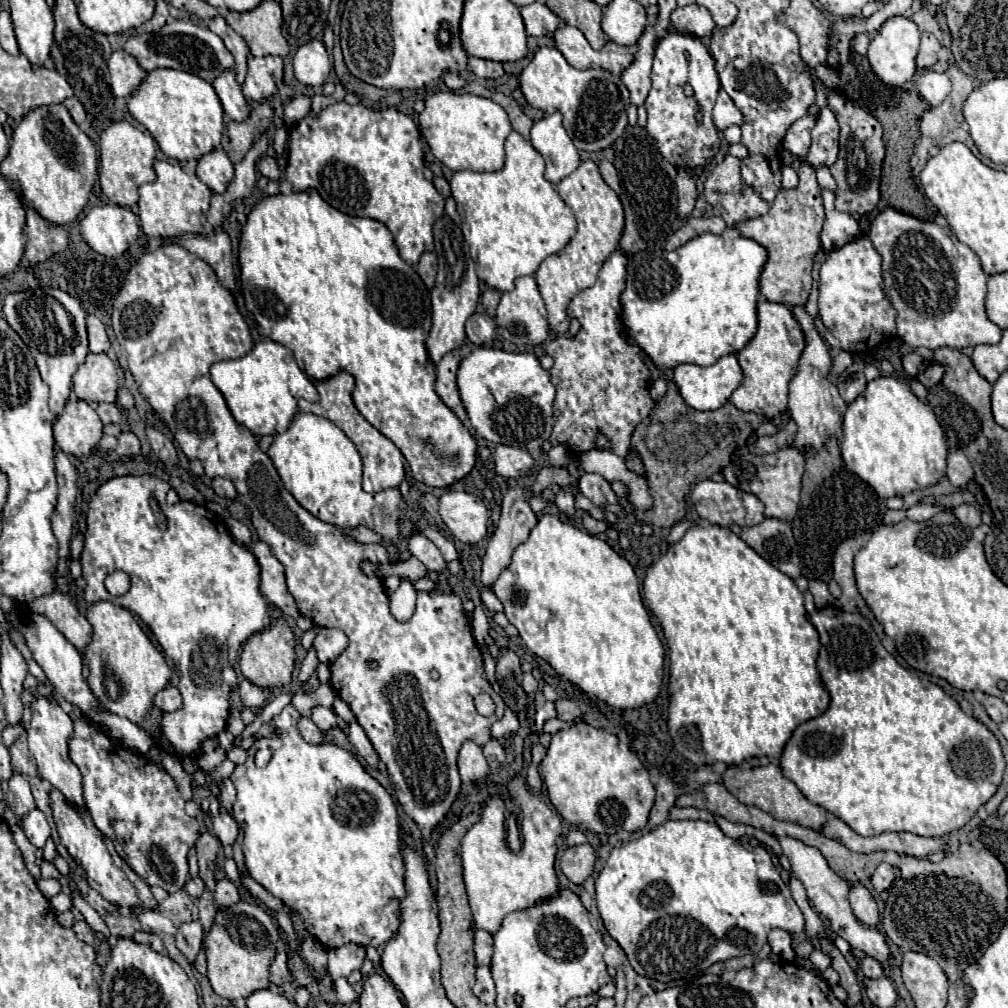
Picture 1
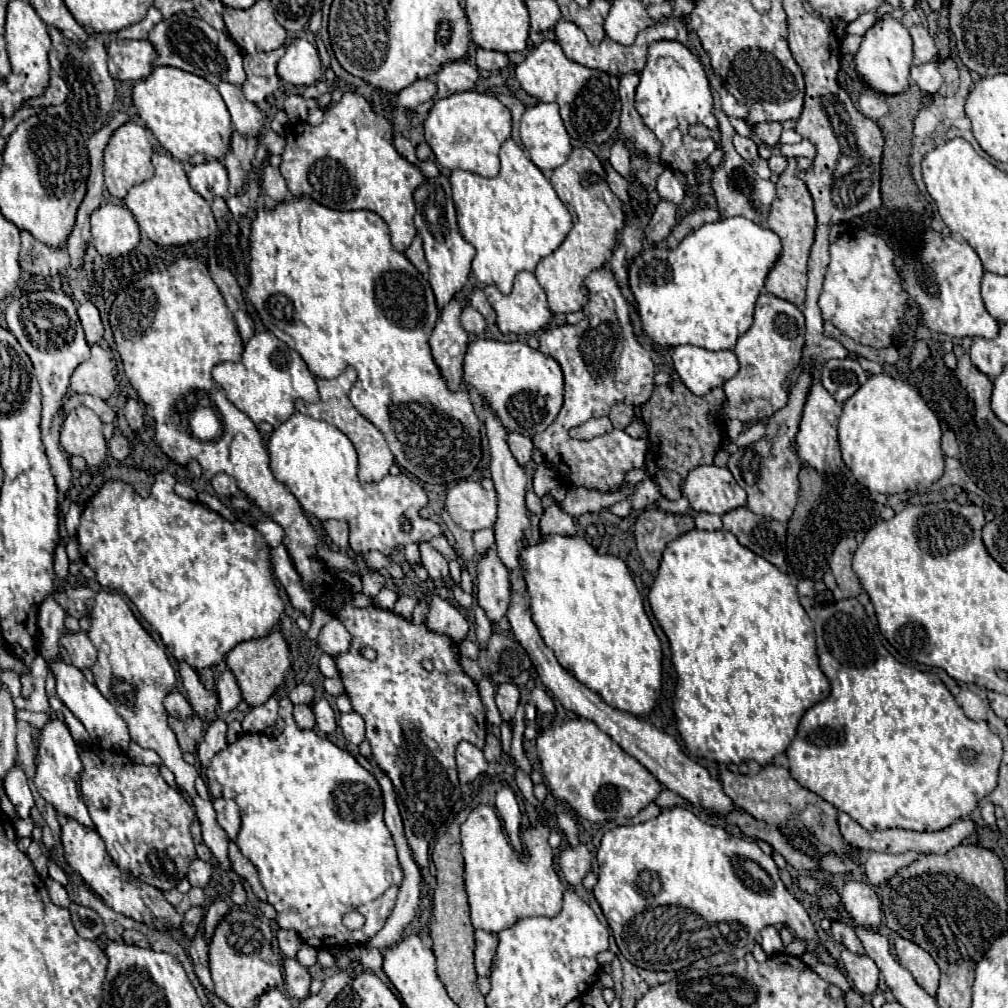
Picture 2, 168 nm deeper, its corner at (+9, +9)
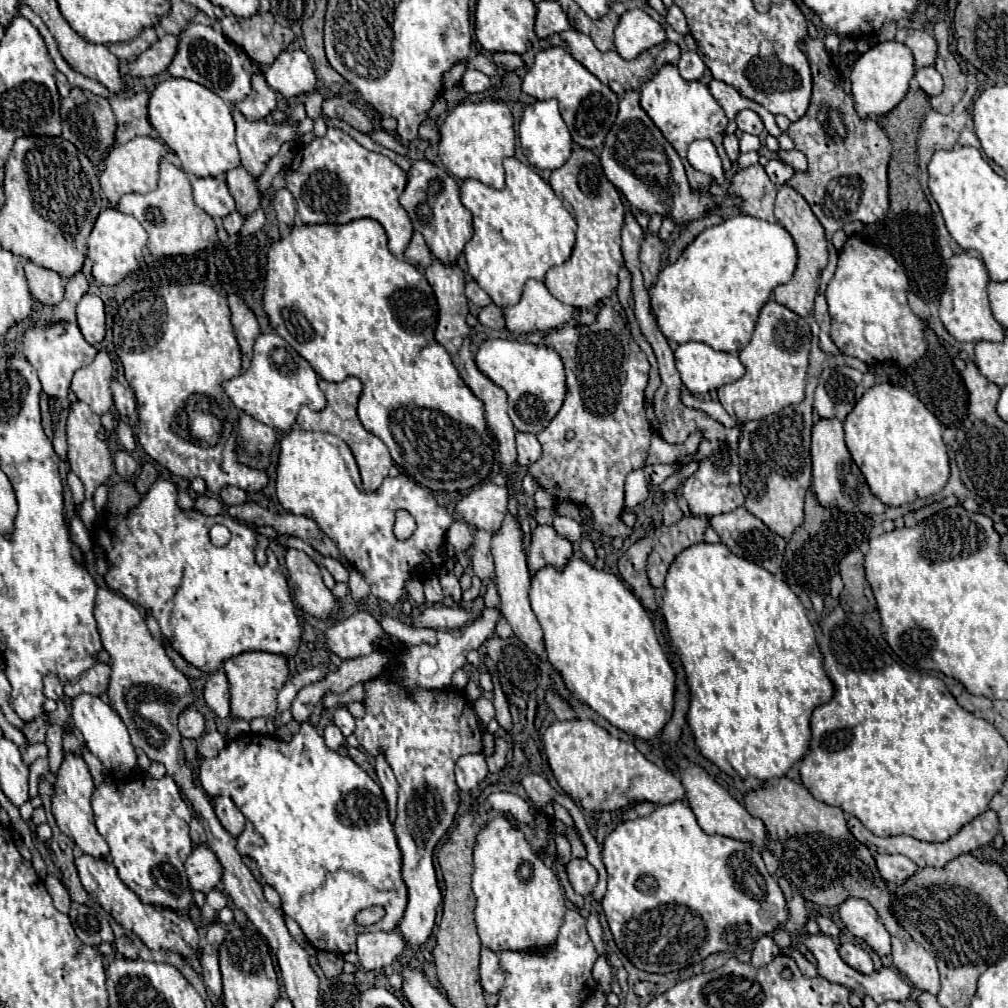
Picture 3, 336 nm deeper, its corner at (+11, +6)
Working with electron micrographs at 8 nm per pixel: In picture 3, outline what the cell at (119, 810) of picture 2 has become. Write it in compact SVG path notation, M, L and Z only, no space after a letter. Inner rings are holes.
M109 778L103 784L97 784L93 792L93 812L97 830L111 848L111 860L119 878L141 898L141 902L187 912L193 904L193 894L183 864L193 850L189 838L193 812L173 778L137 778L133 782Z

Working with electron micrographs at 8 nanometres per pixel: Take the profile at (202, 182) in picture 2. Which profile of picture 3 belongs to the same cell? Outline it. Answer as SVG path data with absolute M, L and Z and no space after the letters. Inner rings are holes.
M191 176L193 200L211 218L225 218L235 210L235 200L225 184L223 176L217 178L195 178Z

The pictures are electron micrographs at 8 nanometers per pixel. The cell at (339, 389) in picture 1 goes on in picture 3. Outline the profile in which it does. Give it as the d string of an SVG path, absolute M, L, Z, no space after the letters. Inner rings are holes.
M349 376L347 380L335 384L335 382L327 382L327 380L319 380L319 386L323 390L323 394L327 396L327 406L325 410L321 412L313 412L313 410L299 410L297 414L297 424L301 430L319 430L319 432L329 432L329 434L335 434L339 436L343 442L347 442L347 446L351 448L355 460L357 460L357 466L359 466L359 472L361 472L361 478L363 478L363 488L373 492L381 486L383 478L387 476L389 468L393 466L393 458L389 454L389 448L381 442L381 438L377 438L375 434L367 432L357 416L357 402L359 402L359 396L363 392L363 384L359 378L355 376Z

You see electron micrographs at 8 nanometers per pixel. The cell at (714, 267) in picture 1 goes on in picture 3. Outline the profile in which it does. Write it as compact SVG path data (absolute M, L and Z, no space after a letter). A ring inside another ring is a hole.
M737 214L713 228L703 230L683 250L683 254L675 264L669 264L661 270L655 286L649 290L651 308L657 316L657 324L661 332L669 340L675 340L677 344L695 340L713 346L713 350L739 354L753 336L755 322L761 308L771 298L777 286L793 278L795 268L797 268L797 248L793 236L781 224Z

